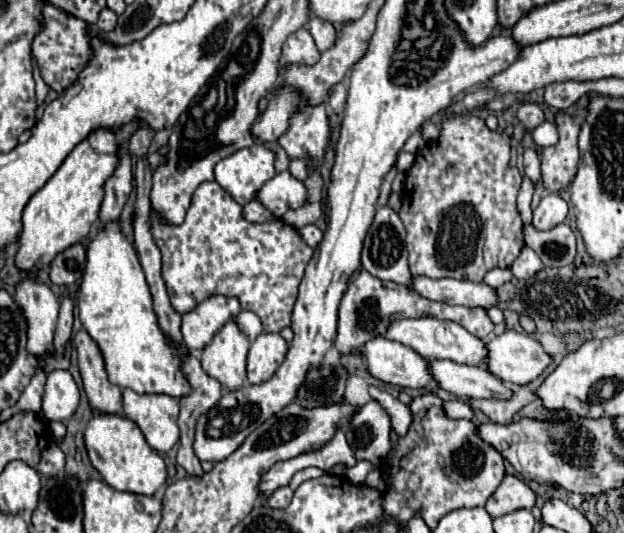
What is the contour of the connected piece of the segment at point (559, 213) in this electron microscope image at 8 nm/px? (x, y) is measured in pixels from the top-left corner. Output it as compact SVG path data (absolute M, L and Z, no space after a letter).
M548 193L542 197L540 205L534 209L532 225L540 231L546 231L562 223L566 215L568 215L568 203L558 193Z

